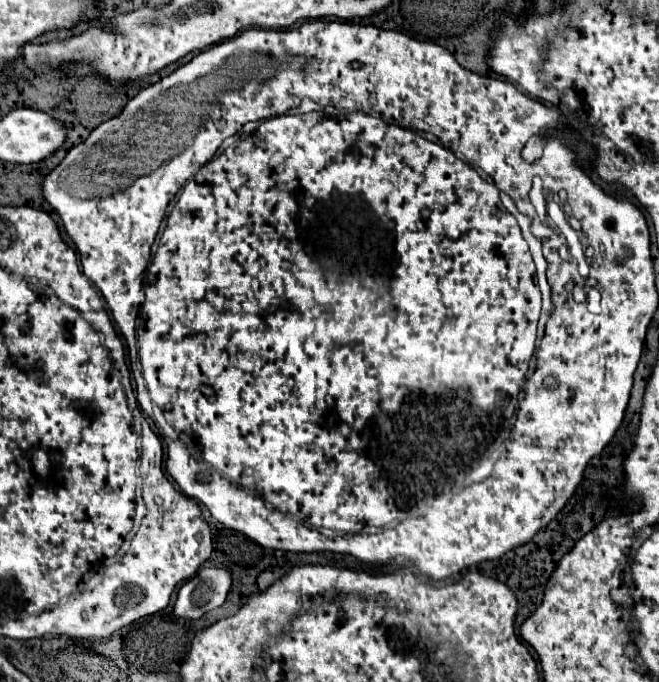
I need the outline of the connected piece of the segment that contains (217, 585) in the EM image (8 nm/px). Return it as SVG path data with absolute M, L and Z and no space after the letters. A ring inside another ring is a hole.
M201 568L179 588L173 614L179 618L197 620L225 602L229 586L231 576L227 570Z

